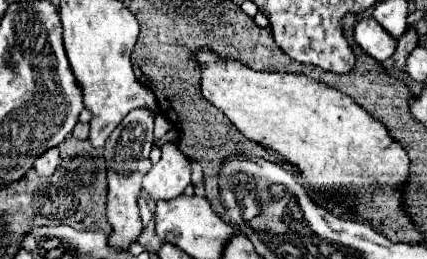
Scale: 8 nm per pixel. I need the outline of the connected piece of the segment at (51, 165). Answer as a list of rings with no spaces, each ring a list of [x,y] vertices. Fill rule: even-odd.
[[[49,149],[47,153],[43,153],[43,157],[39,157],[39,161],[35,161],[35,171],[39,175],[51,175],[57,169],[59,163],[59,149]]]

